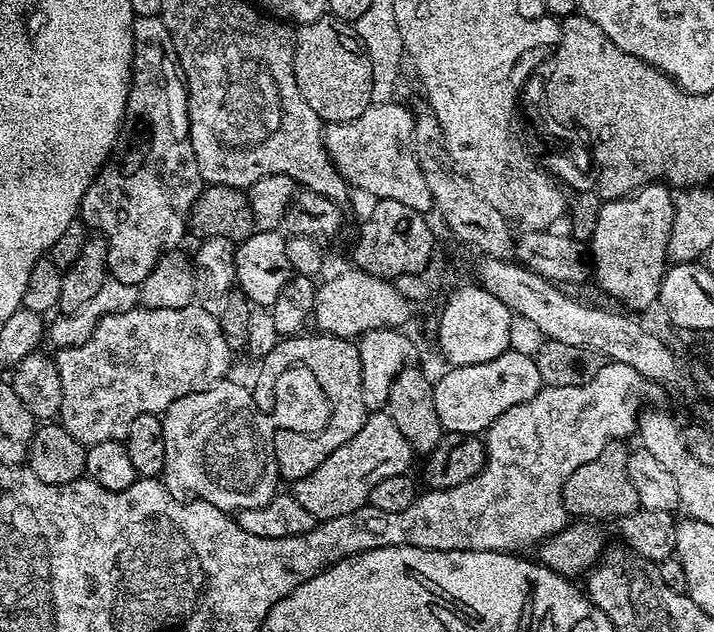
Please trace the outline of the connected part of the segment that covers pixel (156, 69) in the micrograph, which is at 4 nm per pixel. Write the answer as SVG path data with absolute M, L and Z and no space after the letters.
M136 16L132 22L132 85L128 91L124 121L120 123L120 137L116 139L116 146L112 150L112 155L107 165L101 168L91 186L86 190L78 213L79 219L89 229L95 230L99 235L103 236L104 241L108 244L108 270L110 276L124 284L138 286L142 283L146 278L146 274L150 274L150 270L159 262L160 257L165 256L167 252L173 251L179 245L176 243L183 238L184 232L186 236L190 228L192 207L196 199L200 197L200 191L204 187L206 187L204 179L200 177L200 171L198 170L198 158L194 158L194 150L188 137L188 90L184 87L182 73L172 53L170 30L166 30L164 21L159 16Z

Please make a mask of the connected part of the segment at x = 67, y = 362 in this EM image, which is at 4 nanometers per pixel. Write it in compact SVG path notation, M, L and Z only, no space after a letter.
M194 302L185 308L145 308L137 306L125 313L116 313L101 318L97 328L90 338L77 348L62 348L55 353L54 359L58 366L58 374L62 378L62 406L60 407L59 423L72 437L80 441L85 446L91 446L98 442L107 440L124 440L128 435L130 422L138 418L138 414L143 412L154 412L163 414L175 400L182 398L186 394L194 394L209 388L211 384L218 384L229 375L228 367L232 364L233 349L226 346L226 338L222 338L220 323L216 321L215 315L211 311L207 312L204 308L199 308L199 303Z

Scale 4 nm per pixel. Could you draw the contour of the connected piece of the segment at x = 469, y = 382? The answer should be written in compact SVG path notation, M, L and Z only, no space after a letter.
M509 350L498 354L498 358L490 358L490 362L478 362L477 364L462 364L447 369L449 372L434 384L434 407L438 410L438 422L444 428L445 433L461 432L467 436L487 433L488 427L498 417L506 414L510 406L518 406L530 398L534 398L542 387L538 366L531 355L524 352Z

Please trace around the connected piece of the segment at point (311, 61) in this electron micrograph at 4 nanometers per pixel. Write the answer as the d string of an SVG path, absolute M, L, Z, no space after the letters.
M325 14L314 22L299 25L294 32L292 53L298 90L322 122L345 124L372 107L370 54L349 21Z

